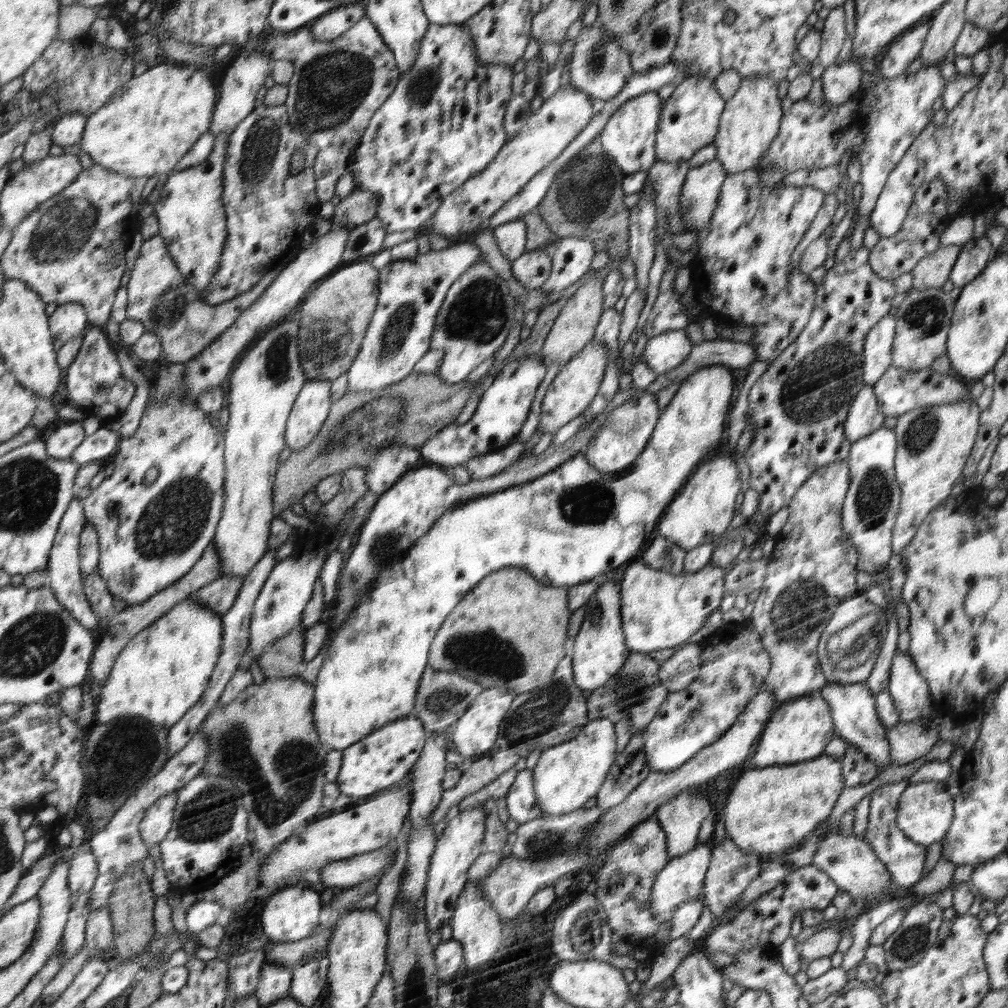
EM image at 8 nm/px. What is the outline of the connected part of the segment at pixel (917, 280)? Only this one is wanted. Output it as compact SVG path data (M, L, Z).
M963 245L939 246L927 254L911 270L913 288L938 288L949 279L951 267L954 266Z

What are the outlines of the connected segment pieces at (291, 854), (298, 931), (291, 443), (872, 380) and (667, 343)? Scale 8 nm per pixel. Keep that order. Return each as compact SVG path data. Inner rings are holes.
M412 772L385 791L376 794L366 804L354 804L338 814L320 818L310 826L299 830L289 841L282 843L278 849L272 850L264 860L259 870L261 888L276 888L278 882L288 882L294 876L300 876L304 870L320 870L328 864L345 861L372 850L379 850L389 845L398 837L404 820L412 809L414 798L414 775Z
M281 888L262 912L263 934L269 939L282 943L301 941L318 924L320 896L310 888Z
M310 379L293 406L288 418L285 442L292 451L308 447L321 432L332 410L332 382Z
M891 314L882 318L869 331L864 345L865 383L876 385L892 366L893 343L896 341L897 320Z
M682 329L669 331L649 339L643 351L642 360L646 362L650 369L654 370L656 375L669 372L682 364L688 357L688 354L690 354L693 342L688 340L688 338L689 336L686 336L686 332Z

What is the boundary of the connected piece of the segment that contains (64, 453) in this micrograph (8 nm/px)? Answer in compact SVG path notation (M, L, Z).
M72 421L67 425L61 426L47 440L49 454L57 459L70 459L80 449L86 438L83 421Z

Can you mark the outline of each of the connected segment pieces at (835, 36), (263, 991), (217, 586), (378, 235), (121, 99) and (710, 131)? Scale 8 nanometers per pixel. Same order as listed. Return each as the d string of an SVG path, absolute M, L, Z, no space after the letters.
M843 7L833 8L825 18L822 28L822 46L816 62L822 68L834 65L846 42L846 18Z
M265 961L263 965L261 980L254 994L262 1007L290 996L293 980L293 971L283 964Z
M218 578L194 591L190 598L210 610L223 615L233 604L243 586L242 578Z
M377 216L360 226L354 227L349 231L345 256L342 257L344 264L350 260L356 260L356 258L380 252L384 248L382 245L384 236L386 236L386 231Z
M164 62L122 85L109 102L87 118L81 150L92 158L94 165L131 177L170 173L198 137L210 128L216 100L216 84L202 76L200 68Z
M688 76L677 84L673 94L664 100L664 111L661 113L656 140L657 160L667 163L688 161L706 145L712 145L720 128L721 114L727 104L721 98L713 79Z

